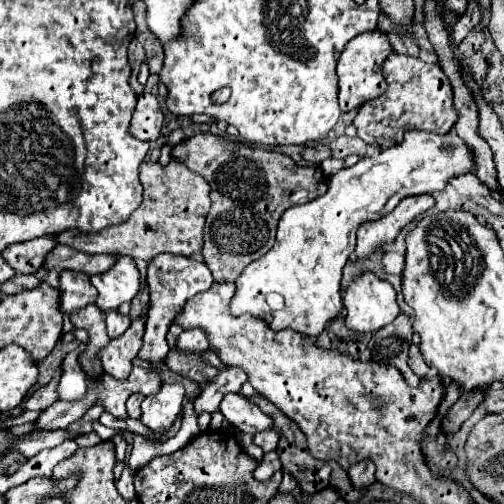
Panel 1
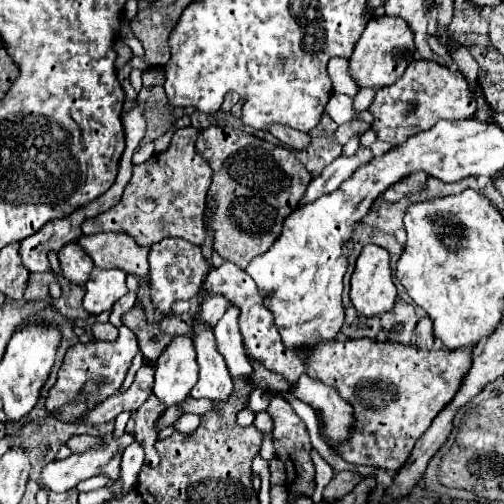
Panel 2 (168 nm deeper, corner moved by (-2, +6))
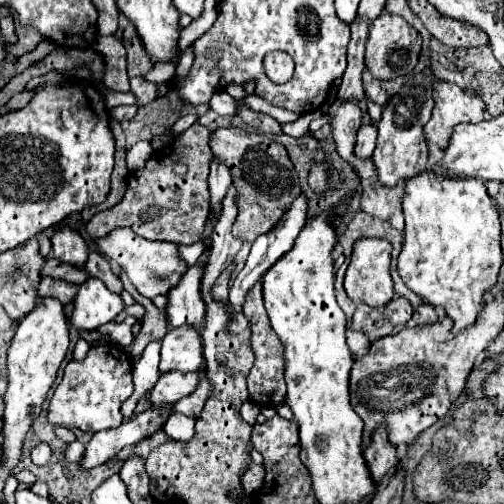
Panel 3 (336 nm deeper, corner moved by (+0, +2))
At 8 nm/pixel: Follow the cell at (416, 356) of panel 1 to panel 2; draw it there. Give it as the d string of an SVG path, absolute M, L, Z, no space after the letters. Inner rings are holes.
M423 317L417 327L415 327L415 335L413 335L413 345L417 345L417 349L433 349L435 347L435 339L433 339L433 333L431 333L431 321L429 317Z

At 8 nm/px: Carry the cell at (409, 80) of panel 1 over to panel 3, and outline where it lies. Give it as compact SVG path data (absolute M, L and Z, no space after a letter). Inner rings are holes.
M439 83L435 87L435 109L425 125L425 137L439 147L451 139L451 129L459 123L479 123L485 119L485 105L479 97L467 95L455 83Z

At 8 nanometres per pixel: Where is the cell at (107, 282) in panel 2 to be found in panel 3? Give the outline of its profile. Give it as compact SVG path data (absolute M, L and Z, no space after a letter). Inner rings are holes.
M89 277L75 295L71 323L77 329L93 331L105 323L111 323L123 311L123 307L125 303L121 295L111 293L103 281Z

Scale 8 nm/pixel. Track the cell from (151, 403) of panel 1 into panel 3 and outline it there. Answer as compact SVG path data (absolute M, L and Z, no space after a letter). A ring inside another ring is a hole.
M175 327L161 339L159 371L197 371L203 365L203 343L195 329Z

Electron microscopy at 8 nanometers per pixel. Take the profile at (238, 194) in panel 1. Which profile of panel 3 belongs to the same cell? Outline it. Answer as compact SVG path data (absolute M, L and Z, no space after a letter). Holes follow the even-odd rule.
M241 127L217 129L211 133L211 151L229 167L233 185L237 187L239 215L233 225L233 235L243 241L255 241L259 235L273 229L281 215L299 197L299 177L289 161L289 155L275 137L263 133L249 133Z

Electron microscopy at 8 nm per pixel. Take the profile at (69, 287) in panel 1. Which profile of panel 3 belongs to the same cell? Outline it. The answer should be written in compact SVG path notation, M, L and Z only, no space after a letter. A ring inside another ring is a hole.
M59 225L53 229L51 235L51 255L63 263L69 265L79 265L83 267L89 255L89 247L85 243L85 239L71 227L67 225Z

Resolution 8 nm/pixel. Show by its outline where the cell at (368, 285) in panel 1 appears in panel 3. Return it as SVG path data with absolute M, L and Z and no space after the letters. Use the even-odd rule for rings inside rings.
M363 237L363 239L355 241L353 255L351 255L351 261L349 261L349 267L347 267L347 273L345 273L345 291L347 291L347 295L355 303L367 303L369 307L383 307L383 305L387 305L393 299L393 279L391 279L391 273L389 273L389 267L391 267L391 249L393 249L391 243L385 241L385 239Z

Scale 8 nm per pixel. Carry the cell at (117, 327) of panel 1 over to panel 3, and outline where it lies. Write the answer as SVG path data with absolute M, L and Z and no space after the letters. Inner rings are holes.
M97 251L89 253L89 259L87 259L87 263L85 263L85 269L87 269L93 277L99 277L113 293L121 293L121 291L123 291L123 285L121 285L121 281L113 275L113 271L111 271L111 267L109 267L109 261L103 259Z

